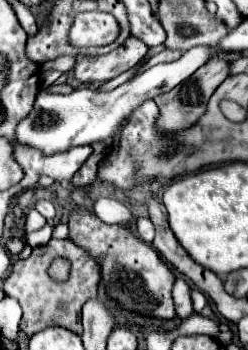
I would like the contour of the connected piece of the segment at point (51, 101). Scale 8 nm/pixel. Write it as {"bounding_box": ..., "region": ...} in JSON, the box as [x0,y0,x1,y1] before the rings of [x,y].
{"bounding_box":[17,45,215,155],"region":[[[199,45],[189,51],[185,51],[177,61],[171,63],[159,63],[155,67],[149,67],[141,75],[125,81],[113,91],[97,91],[93,87],[77,87],[69,95],[59,95],[59,93],[47,93],[41,91],[37,95],[37,101],[31,109],[31,113],[17,125],[17,141],[23,145],[29,145],[45,155],[61,153],[71,147],[79,145],[93,145],[97,141],[105,141],[107,137],[115,137],[125,121],[131,117],[131,113],[147,99],[153,99],[161,93],[171,91],[175,85],[183,83],[193,75],[201,65],[205,65],[215,51],[211,47]]]}

